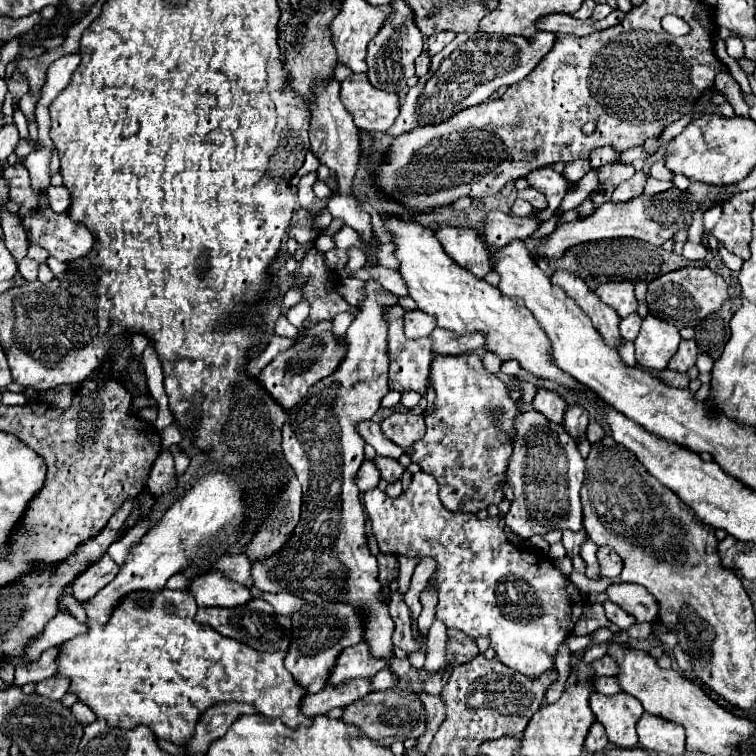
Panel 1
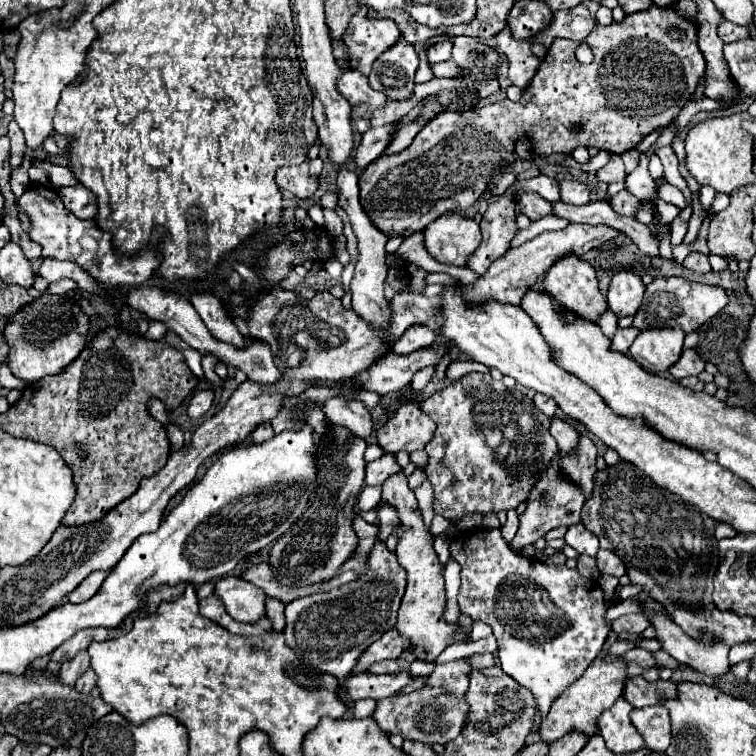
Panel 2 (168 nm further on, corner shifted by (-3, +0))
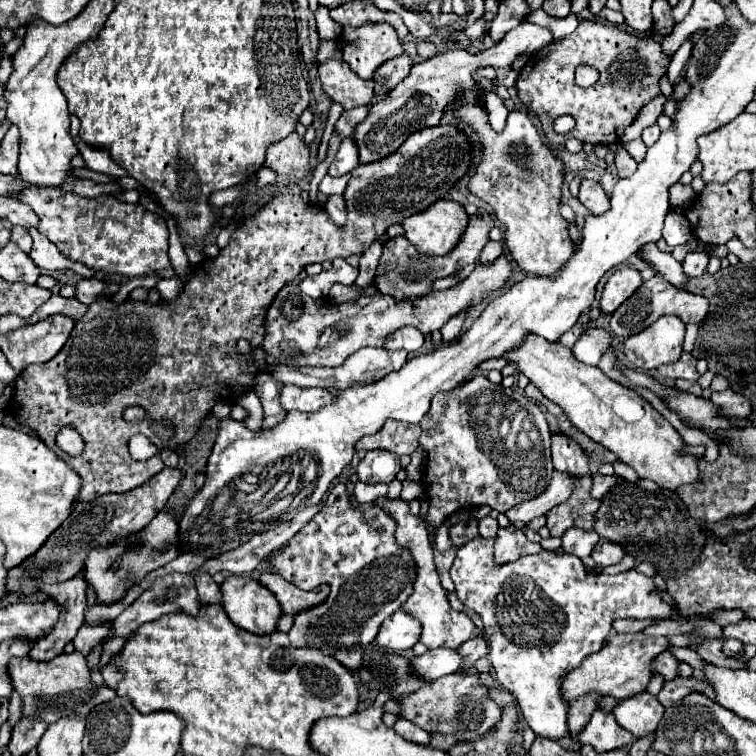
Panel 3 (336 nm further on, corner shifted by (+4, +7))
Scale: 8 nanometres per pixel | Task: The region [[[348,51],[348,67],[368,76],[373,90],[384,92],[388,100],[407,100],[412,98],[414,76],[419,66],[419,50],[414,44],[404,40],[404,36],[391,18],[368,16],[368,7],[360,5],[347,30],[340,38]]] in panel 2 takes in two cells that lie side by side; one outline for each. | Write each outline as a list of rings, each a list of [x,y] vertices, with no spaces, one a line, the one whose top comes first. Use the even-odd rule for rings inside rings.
[[[360,5],[340,38],[348,51],[348,67],[369,76],[372,64],[382,52],[393,46],[402,33],[391,18],[368,16],[368,7]]]
[[[400,36],[397,42],[387,48],[372,64],[368,76],[373,90],[384,92],[388,100],[412,98],[414,76],[419,66],[418,47]]]

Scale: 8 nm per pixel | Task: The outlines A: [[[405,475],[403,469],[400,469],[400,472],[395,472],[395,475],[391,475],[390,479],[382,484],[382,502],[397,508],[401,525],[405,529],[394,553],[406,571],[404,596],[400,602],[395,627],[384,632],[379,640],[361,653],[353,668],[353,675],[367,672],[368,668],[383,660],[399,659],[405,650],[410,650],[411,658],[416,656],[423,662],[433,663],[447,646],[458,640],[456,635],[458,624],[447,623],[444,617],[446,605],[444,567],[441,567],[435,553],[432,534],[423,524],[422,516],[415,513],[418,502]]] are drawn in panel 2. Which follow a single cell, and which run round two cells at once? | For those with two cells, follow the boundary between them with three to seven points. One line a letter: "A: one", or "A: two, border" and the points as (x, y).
A: two, border (395, 627), (396, 631), (408, 641), (409, 649)

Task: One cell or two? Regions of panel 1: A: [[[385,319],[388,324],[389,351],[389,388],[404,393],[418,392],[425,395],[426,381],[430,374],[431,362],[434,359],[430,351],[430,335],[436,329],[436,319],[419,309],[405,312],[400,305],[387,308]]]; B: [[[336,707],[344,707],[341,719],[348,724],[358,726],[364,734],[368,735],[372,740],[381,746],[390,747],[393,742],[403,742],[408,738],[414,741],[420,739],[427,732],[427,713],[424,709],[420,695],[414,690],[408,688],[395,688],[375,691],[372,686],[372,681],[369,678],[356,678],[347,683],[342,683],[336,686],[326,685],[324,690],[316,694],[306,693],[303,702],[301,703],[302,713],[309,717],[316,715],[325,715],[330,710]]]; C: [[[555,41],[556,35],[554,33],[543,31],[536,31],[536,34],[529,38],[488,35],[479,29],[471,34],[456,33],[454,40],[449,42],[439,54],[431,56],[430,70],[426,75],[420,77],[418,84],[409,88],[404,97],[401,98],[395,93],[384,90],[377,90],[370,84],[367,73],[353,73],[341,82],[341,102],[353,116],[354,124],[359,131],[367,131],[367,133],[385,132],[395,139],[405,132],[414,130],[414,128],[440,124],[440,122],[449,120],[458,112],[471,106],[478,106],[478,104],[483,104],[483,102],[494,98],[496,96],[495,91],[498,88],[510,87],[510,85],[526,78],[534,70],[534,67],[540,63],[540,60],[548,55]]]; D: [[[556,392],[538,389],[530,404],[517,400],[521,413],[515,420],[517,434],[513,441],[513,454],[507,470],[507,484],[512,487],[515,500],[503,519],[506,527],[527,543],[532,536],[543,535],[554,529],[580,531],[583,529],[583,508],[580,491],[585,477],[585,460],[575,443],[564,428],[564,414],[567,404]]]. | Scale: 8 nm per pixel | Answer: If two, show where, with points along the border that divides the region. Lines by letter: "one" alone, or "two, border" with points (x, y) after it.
A: two, border (405, 312), (403, 315), (403, 333), (409, 339), (428, 337)
B: two, border (374, 690), (359, 698), (344, 707)
C: two, border (402, 98), (395, 119), (385, 131)
D: two, border (531, 402), (531, 405), (541, 415), (554, 423), (562, 425)

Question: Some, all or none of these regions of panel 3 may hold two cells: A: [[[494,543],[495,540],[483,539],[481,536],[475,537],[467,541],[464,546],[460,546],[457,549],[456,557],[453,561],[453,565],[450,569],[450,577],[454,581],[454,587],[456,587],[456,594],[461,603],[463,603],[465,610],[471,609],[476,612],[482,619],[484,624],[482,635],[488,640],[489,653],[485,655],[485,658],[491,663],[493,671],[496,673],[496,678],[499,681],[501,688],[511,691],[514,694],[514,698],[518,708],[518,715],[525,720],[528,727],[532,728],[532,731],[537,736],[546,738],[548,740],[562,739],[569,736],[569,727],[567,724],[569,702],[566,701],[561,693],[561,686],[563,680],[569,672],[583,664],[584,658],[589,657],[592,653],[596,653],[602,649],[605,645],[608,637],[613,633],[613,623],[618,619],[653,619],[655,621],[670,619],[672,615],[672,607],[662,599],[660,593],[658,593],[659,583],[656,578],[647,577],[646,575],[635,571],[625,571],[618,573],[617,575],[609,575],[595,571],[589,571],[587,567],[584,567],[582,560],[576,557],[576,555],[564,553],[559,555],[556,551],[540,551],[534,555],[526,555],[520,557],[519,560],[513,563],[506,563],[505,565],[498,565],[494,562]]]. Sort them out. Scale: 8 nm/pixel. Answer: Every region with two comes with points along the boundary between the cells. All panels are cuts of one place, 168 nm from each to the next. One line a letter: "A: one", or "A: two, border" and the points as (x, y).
A: one

